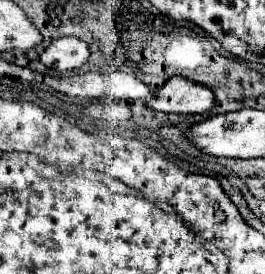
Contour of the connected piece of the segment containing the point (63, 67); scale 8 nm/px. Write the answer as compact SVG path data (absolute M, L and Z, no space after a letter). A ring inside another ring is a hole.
M64 36L64 38L54 40L40 54L40 60L42 60L42 64L46 64L50 68L56 68L60 72L68 72L68 70L76 70L82 64L86 64L88 56L90 56L90 50L80 38Z

